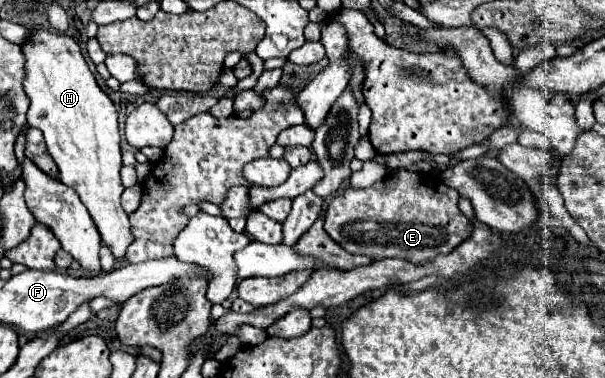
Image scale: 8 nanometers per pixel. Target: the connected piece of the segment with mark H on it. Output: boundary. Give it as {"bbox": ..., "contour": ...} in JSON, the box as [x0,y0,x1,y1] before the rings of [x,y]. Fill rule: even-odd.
{"bbox":[21,27,133,259],"contour":[[[43,27],[27,29],[29,37],[21,45],[25,55],[23,89],[31,99],[27,123],[29,127],[41,129],[47,151],[59,167],[59,181],[75,189],[93,217],[103,243],[111,247],[115,259],[123,259],[133,235],[129,231],[129,217],[119,203],[123,185],[119,179],[121,151],[117,109],[97,85],[75,39]]]}

